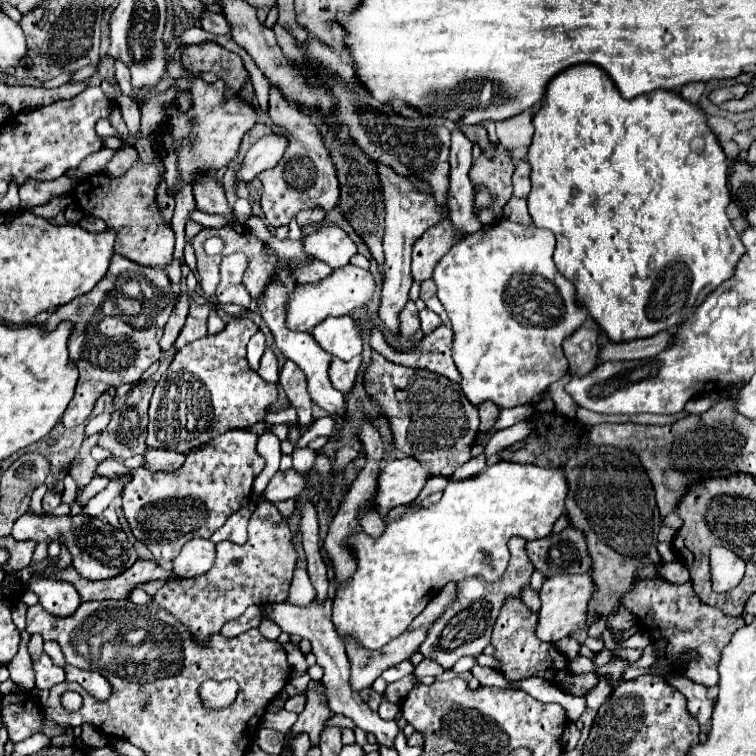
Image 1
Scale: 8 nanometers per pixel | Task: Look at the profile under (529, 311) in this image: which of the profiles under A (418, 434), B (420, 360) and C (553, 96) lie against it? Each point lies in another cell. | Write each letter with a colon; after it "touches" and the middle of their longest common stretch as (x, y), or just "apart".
A: touches (465, 395)
B: touches (451, 354)
C: touches (560, 271)

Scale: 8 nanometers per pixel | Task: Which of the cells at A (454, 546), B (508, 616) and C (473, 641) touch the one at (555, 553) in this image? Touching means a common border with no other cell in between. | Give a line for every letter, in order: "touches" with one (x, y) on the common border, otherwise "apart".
A: touches (539, 538)
B: apart
C: touches (528, 556)

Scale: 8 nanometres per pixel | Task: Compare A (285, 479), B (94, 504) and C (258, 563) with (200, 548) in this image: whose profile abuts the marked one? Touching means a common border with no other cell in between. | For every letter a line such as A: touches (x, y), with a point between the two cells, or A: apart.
A: apart
B: apart
C: touches (203, 573)

